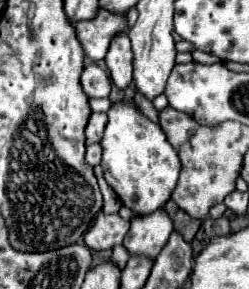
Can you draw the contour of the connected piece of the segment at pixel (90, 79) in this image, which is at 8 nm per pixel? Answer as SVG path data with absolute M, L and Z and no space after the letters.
M90 64L84 68L80 84L90 98L108 98L110 88L112 88L108 72L104 68L100 68L98 64Z

